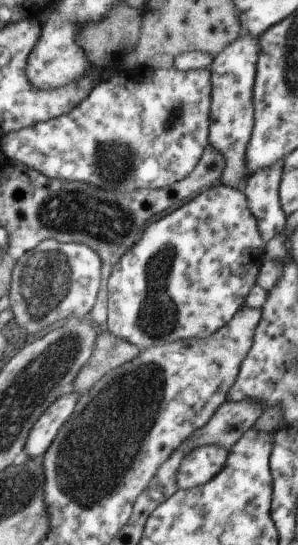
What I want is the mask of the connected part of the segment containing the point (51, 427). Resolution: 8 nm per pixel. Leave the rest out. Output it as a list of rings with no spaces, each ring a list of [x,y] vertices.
[[[74,391],[68,392],[45,411],[29,433],[28,447],[25,449],[27,457],[42,457],[50,447],[54,438],[65,425],[65,421],[73,415],[77,407],[78,395]]]

